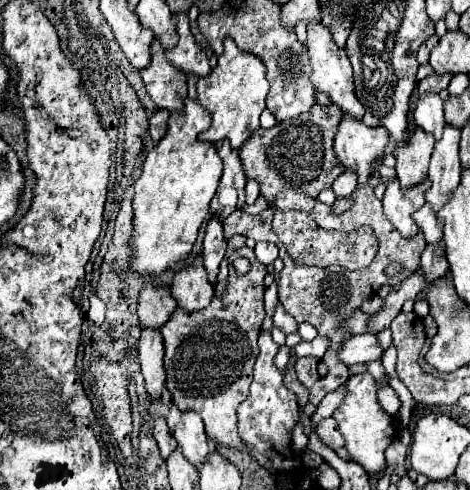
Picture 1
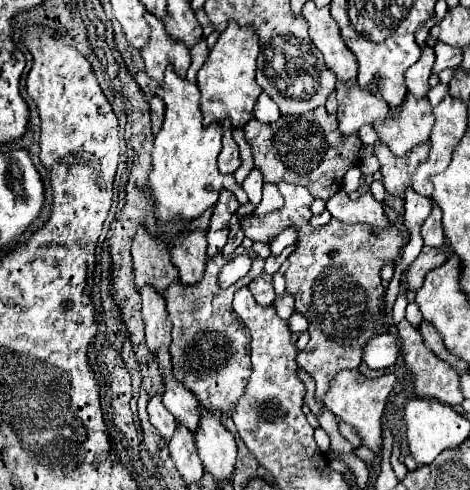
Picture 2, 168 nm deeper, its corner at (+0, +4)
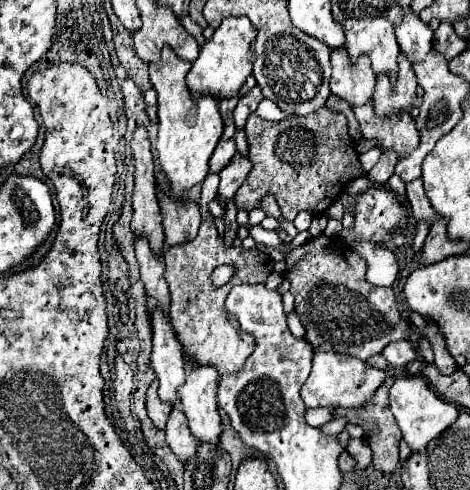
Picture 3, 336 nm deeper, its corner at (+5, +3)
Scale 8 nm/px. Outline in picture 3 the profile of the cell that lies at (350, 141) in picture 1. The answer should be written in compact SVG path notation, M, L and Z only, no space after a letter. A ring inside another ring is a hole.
M331 49L331 65L331 93L345 99L351 107L373 101L375 73L369 57L361 55L359 61L353 63L345 49Z

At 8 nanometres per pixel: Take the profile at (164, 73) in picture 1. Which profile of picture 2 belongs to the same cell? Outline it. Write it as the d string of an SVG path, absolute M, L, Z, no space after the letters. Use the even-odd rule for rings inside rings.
M150 12L144 14L146 22L150 24L150 42L146 48L142 48L142 58L146 64L146 74L162 84L164 78L164 68L168 64L174 66L174 72L182 78L186 78L186 70L190 66L190 50L176 40L170 40L170 36L164 30L164 24Z

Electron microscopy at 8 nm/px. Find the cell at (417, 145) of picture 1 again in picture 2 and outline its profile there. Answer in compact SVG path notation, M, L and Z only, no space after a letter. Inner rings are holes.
M406 96L404 104L398 112L390 114L390 120L382 120L382 124L374 124L380 140L390 148L394 156L408 156L414 146L420 146L430 140L434 128L434 114L428 100L418 100L414 96Z

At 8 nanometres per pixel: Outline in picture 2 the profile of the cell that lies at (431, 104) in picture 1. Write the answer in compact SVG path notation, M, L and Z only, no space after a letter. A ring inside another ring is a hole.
M424 48L420 60L412 68L408 68L408 72L406 72L406 82L408 82L408 92L410 94L414 94L418 98L428 96L432 66L434 66L434 50Z

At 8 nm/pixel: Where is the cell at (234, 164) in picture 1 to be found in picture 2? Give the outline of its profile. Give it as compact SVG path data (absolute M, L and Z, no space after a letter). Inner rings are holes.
M224 124L224 138L222 138L222 152L218 156L218 168L222 174L234 174L234 170L242 164L240 162L240 148L238 144L234 142L232 138L232 130L230 130L230 124Z

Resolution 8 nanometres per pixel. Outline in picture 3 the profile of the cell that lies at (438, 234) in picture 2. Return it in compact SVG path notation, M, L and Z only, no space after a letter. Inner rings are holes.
M413 179L411 183L407 183L407 199L411 205L411 217L415 221L425 219L427 223L433 223L435 219L435 209L431 207L425 191L423 191L423 179Z

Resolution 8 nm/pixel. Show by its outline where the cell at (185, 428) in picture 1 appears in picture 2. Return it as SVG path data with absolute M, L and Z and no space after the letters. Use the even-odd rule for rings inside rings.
M168 380L164 390L164 406L172 412L178 424L186 426L190 432L198 430L200 424L200 404L192 392L188 392L180 382Z

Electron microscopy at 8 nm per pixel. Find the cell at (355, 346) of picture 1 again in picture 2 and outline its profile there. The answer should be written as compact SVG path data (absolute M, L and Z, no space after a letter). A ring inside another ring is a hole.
M382 332L370 338L362 350L362 362L366 362L370 368L376 368L376 370L382 370L394 364L398 356L400 356L400 350L398 350L396 336L388 332Z

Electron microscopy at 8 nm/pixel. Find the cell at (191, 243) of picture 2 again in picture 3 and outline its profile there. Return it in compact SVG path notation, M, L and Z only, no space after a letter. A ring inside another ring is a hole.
M157 189L161 213L163 213L163 229L165 229L165 243L179 245L197 235L201 213L195 201L177 201L175 197L165 195Z

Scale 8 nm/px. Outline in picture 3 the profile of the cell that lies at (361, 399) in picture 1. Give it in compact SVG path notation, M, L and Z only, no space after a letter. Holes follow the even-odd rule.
M317 351L313 355L313 367L311 373L301 387L301 399L307 407L361 407L369 401L369 397L375 393L375 389L385 381L385 371L371 367L367 361L361 361L357 357L351 357L347 353L331 353L331 351Z

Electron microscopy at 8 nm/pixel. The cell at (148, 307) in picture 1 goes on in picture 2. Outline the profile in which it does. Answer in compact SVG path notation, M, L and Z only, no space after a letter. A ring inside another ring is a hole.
M140 228L134 236L132 262L138 290L144 286L154 286L158 294L164 296L166 288L178 278L178 270L170 262L168 248L162 242L154 240L144 228Z

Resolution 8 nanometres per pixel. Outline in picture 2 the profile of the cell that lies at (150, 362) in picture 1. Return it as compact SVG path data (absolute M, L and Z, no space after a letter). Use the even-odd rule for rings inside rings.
M146 286L142 292L142 320L146 324L146 346L150 354L158 356L162 346L170 346L170 332L172 324L166 316L166 302L164 298L152 288Z

